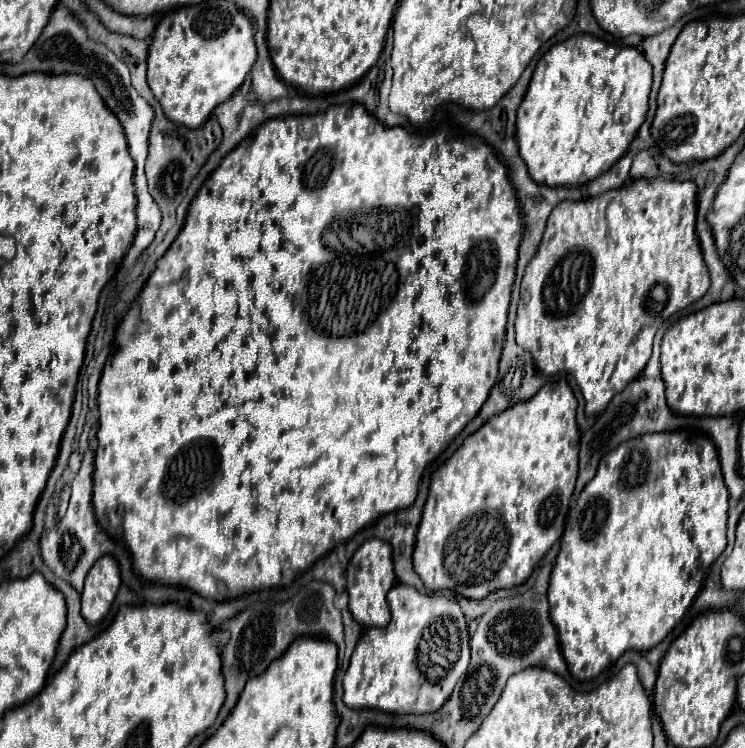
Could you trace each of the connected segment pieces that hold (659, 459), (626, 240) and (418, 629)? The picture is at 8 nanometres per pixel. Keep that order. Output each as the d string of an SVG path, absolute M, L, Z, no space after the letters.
M668 431L668 433L646 433L640 437L632 437L628 441L622 441L616 449L608 451L604 459L600 459L596 477L584 487L580 493L576 505L570 509L566 519L566 529L560 543L560 553L556 557L552 577L548 587L548 603L550 606L550 617L556 625L562 655L568 663L570 673L580 681L590 681L600 675L606 667L614 665L622 653L628 649L636 651L650 651L656 647L684 617L690 603L702 589L704 577L710 569L710 565L720 557L720 553L726 549L726 519L728 519L728 489L724 485L720 459L716 453L716 447L712 441L704 435L690 435L686 431Z
M634 179L628 185L620 189L610 189L604 195L590 197L584 201L574 201L574 203L560 203L548 217L546 231L542 235L542 241L536 249L536 255L526 267L526 275L522 281L522 299L518 305L518 319L516 319L516 343L524 349L530 351L536 369L542 375L554 375L560 373L562 369L572 373L582 389L582 395L586 399L586 415L600 413L608 401L620 393L630 381L642 375L650 355L652 355L652 339L660 325L674 315L676 311L688 307L690 303L698 301L704 297L704 293L710 287L710 275L708 267L702 259L700 251L700 241L696 237L696 185L692 181L664 181L664 179Z
M396 583L388 591L392 621L388 627L366 629L344 675L344 703L350 709L380 709L386 713L434 713L466 673L470 659L468 625L460 605L444 595L424 595Z

